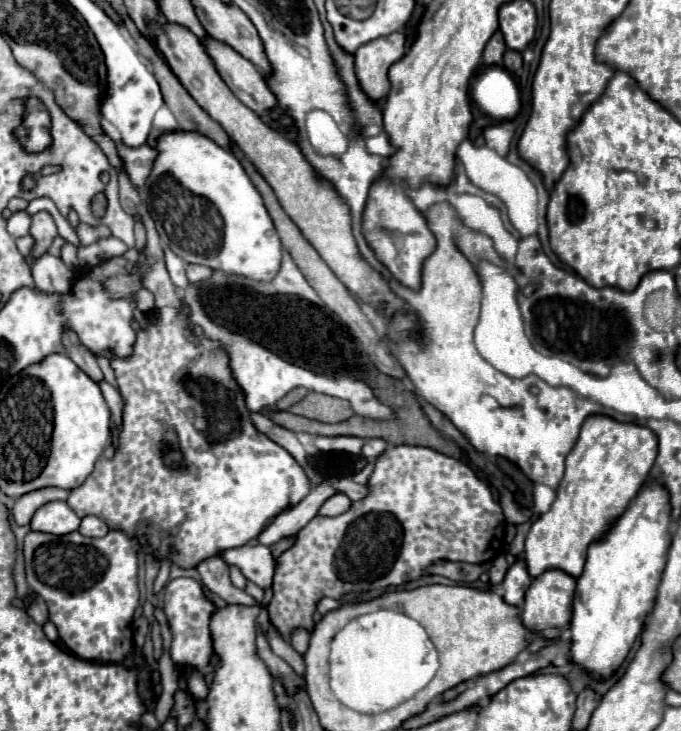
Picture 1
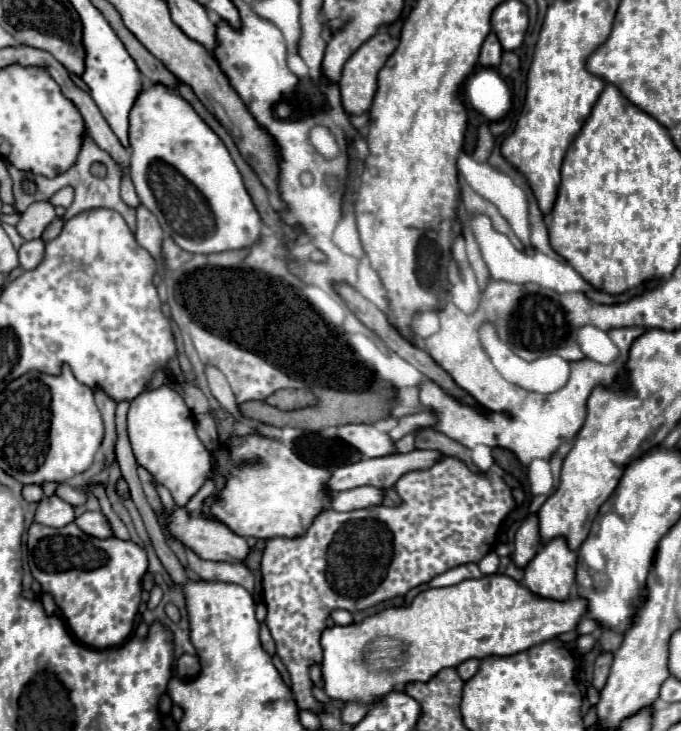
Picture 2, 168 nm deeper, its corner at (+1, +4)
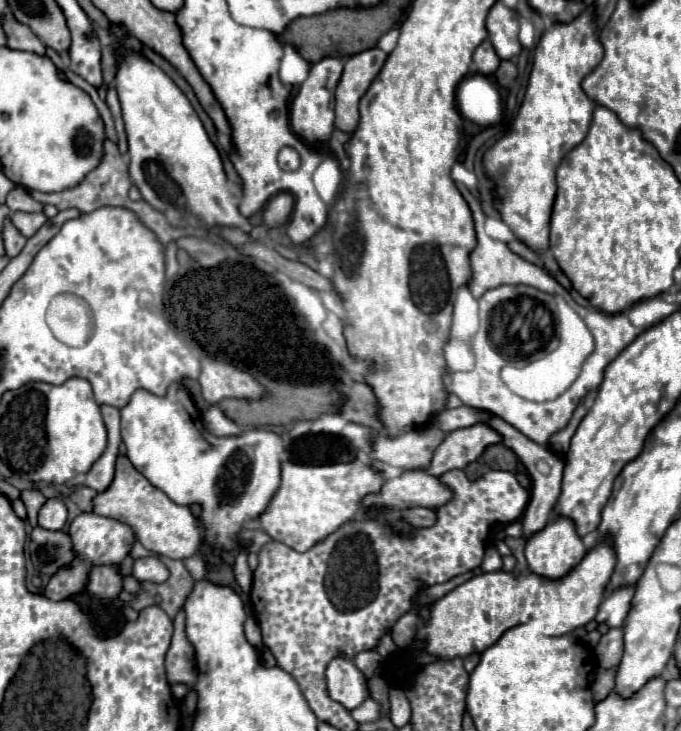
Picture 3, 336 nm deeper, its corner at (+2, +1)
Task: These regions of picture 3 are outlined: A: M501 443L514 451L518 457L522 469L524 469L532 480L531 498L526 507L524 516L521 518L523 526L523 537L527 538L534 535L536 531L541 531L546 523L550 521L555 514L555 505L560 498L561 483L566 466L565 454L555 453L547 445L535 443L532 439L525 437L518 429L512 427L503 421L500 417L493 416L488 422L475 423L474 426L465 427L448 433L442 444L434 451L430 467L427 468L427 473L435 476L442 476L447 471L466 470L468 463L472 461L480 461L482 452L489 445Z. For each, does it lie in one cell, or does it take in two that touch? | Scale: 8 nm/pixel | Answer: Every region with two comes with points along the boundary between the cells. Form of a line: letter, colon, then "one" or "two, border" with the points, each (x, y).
A: two, border (486, 423), (501, 436), (503, 443)

